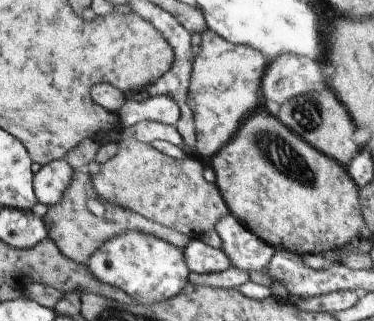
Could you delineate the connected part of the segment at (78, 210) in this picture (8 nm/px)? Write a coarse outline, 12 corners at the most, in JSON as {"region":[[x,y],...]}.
{"region":[[74,171],[41,218],[48,238],[81,266],[104,241],[151,235],[179,250],[189,236],[101,200],[92,175]]}

